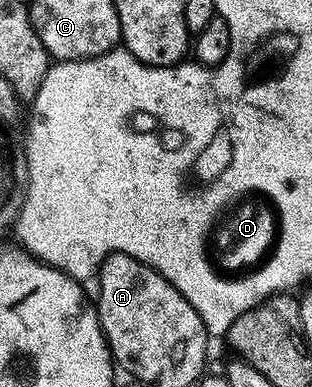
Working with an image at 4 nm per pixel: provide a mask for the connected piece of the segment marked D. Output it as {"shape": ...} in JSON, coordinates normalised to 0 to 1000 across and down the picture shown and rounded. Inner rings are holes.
{"shape":[[[817,483],[763,494],[737,517],[699,525],[667,566],[663,602],[651,607],[654,646],[702,695],[728,693],[712,695],[728,705],[763,708],[792,687],[856,682],[901,643],[910,553],[865,496]]]}

